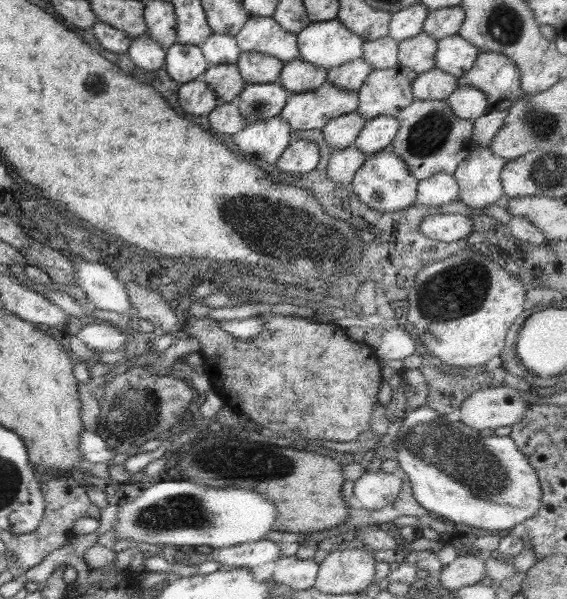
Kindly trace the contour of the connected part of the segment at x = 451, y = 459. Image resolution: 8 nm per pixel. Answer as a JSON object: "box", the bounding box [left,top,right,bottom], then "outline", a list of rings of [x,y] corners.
{"box":[394,406,541,531],"outline":[[[420,406],[414,409],[414,412],[416,414],[408,413],[408,424],[412,426],[406,428],[406,420],[398,426],[397,435],[394,437],[394,459],[408,476],[412,498],[424,510],[456,524],[489,531],[508,531],[538,512],[541,507],[539,480],[534,469],[508,435],[480,436],[479,431],[472,430],[459,421],[459,410],[440,415],[430,407]]]}

